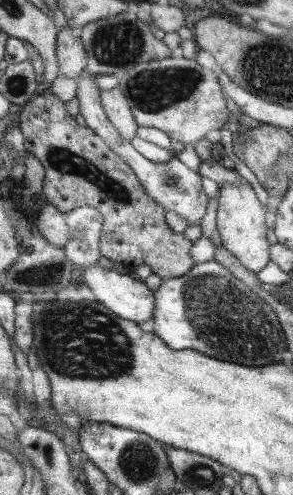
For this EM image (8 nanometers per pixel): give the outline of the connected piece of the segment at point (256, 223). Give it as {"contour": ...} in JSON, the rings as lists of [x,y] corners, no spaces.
{"contour":[[[246,180],[219,186],[219,207],[217,211],[217,231],[223,242],[223,248],[229,250],[248,270],[259,273],[269,263],[269,243],[267,243],[267,225],[265,208],[259,202],[253,187]]]}

